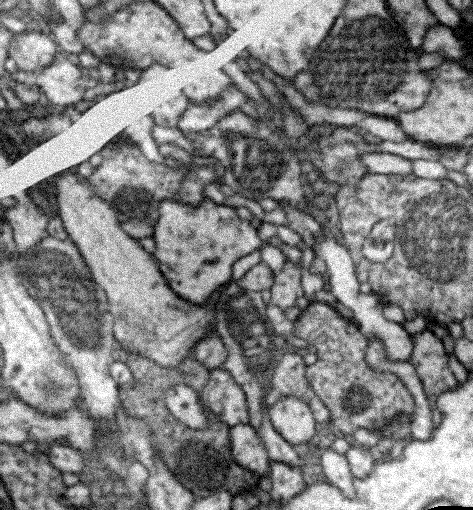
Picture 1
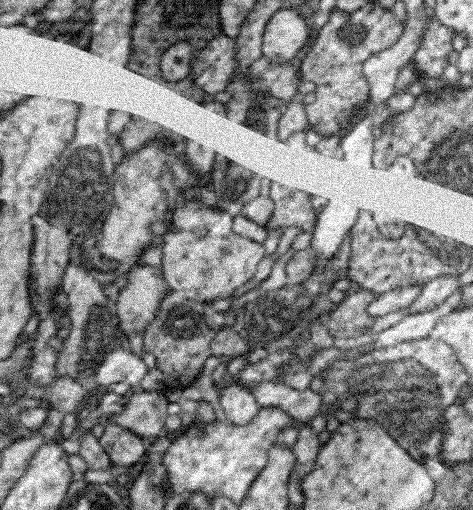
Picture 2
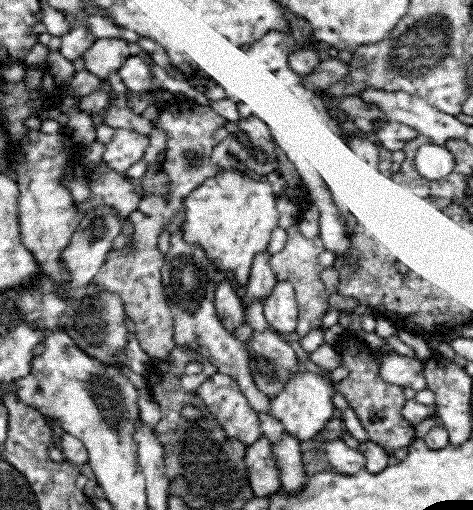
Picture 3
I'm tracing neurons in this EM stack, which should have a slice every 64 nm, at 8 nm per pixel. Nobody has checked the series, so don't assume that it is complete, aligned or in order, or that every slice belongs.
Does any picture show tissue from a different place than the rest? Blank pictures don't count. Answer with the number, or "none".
none

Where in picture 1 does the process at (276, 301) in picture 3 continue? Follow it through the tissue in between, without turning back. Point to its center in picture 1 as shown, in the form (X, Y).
(258, 278)

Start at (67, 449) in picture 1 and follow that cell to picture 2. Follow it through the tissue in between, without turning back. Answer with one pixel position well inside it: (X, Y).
(61, 6)

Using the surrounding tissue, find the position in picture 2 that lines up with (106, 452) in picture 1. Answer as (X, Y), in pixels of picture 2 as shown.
(100, 11)

